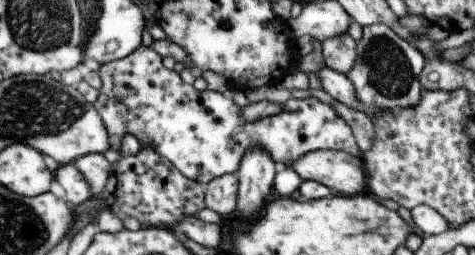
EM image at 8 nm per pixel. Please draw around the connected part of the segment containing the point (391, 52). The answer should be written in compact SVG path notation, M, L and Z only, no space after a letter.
M385 23L362 27L361 40L356 42L357 62L347 78L355 88L355 96L363 110L377 108L401 109L413 108L423 93L419 74L425 65L423 54L414 45L405 42Z

